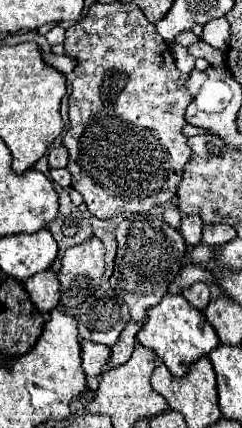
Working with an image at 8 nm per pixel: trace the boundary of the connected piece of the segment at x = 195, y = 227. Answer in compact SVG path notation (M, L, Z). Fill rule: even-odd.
M184 215L180 221L180 233L186 239L186 245L198 245L202 237L202 219L198 215Z

